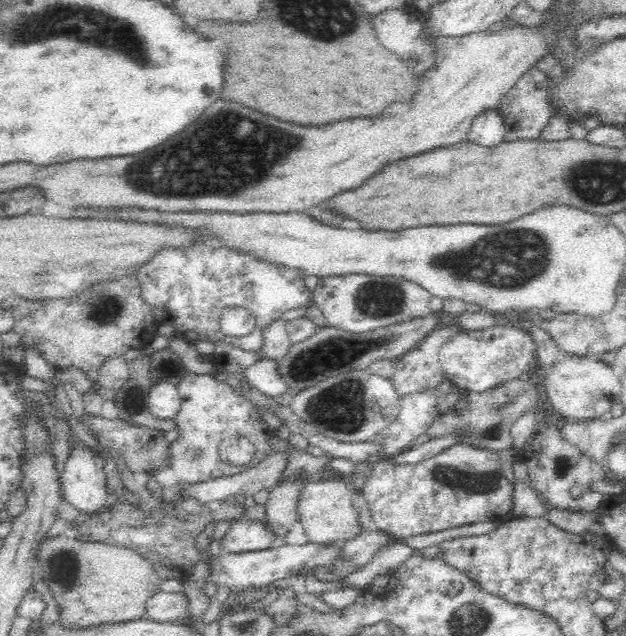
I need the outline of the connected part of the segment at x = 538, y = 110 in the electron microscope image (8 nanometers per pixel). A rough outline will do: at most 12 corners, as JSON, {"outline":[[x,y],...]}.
{"outline":[[530,68],[496,112],[518,138],[540,138],[554,116],[548,76]]}

